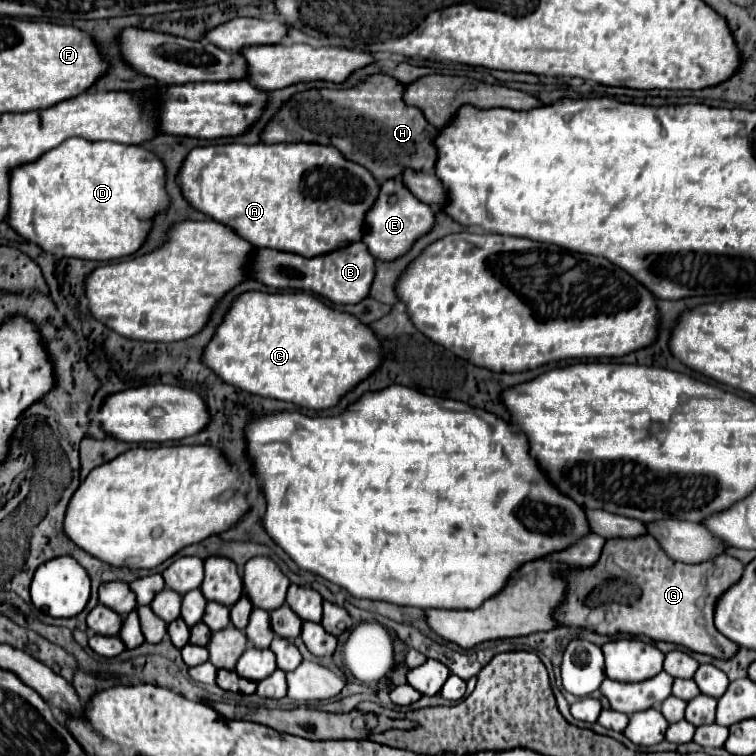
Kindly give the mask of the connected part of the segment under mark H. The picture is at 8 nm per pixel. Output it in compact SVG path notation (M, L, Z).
M369 75L365 81L351 89L307 89L295 93L291 99L287 99L281 109L275 113L275 117L267 123L267 127L261 131L263 143L319 143L319 145L333 145L343 153L345 159L363 165L375 179L395 179L401 177L403 169L415 169L423 173L431 173L431 163L435 163L435 147L433 139L437 135L437 129L427 123L423 113L417 107L409 107L403 103L403 85L395 81L389 75Z

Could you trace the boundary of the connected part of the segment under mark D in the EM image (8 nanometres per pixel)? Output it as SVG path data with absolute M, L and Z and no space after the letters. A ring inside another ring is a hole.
M71 137L35 163L9 173L11 199L5 221L45 253L95 261L119 259L141 247L153 215L167 207L163 179L161 159L139 145Z

